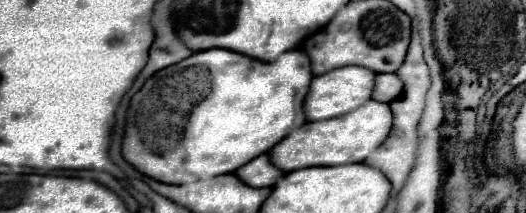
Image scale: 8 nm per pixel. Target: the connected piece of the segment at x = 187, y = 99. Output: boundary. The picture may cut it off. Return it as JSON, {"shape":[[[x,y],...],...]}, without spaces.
{"shape":[[[210,49],[210,51],[198,51],[192,53],[188,59],[170,65],[158,73],[154,73],[144,85],[142,89],[132,97],[130,107],[126,111],[126,127],[124,127],[124,137],[122,137],[122,157],[142,175],[148,175],[152,179],[158,179],[162,183],[194,183],[198,179],[208,179],[214,175],[224,175],[224,173],[234,173],[238,167],[242,167],[244,163],[248,163],[250,159],[268,153],[278,141],[282,141],[290,131],[302,127],[306,123],[304,111],[302,111],[302,103],[308,91],[312,79],[312,71],[310,71],[310,59],[306,53],[302,51],[286,51],[282,53],[274,63],[262,63],[258,59],[250,59],[246,55],[238,55],[234,51],[228,49]]]}

